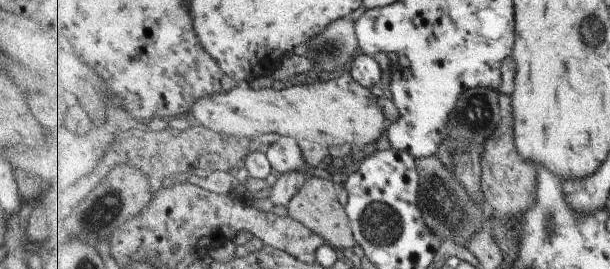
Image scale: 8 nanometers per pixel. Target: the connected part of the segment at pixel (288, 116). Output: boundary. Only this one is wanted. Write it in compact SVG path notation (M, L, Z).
M350 72L344 73L328 81L317 80L307 85L287 85L282 90L272 88L253 89L247 82L240 82L235 89L229 92L219 92L213 96L200 99L189 111L187 118L192 114L200 125L227 137L247 137L253 139L263 133L278 133L280 136L289 136L299 141L319 142L330 148L339 148L345 145L365 147L369 143L379 141L383 135L388 135L390 121L385 117L383 107L379 107L377 97L363 84L357 83Z

